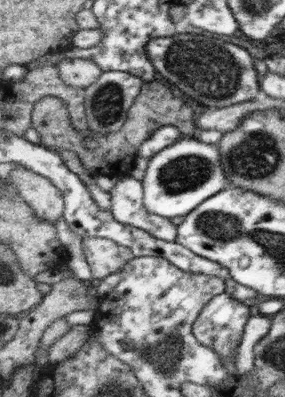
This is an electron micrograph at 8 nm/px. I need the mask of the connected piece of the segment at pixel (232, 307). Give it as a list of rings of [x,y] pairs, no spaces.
[[[223,292],[215,295],[203,307],[203,310],[201,310],[193,323],[192,333],[199,343],[215,350],[220,359],[226,359],[230,355],[231,358],[236,358],[244,333],[245,323],[250,316],[248,306],[235,300],[230,294]]]

